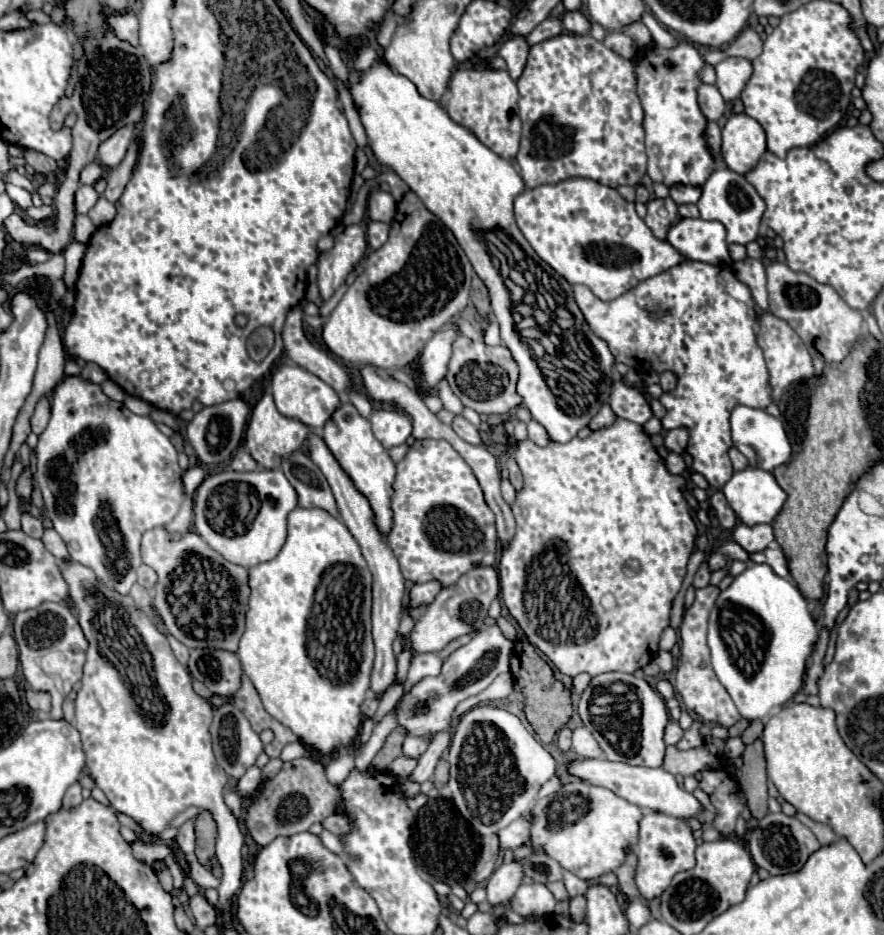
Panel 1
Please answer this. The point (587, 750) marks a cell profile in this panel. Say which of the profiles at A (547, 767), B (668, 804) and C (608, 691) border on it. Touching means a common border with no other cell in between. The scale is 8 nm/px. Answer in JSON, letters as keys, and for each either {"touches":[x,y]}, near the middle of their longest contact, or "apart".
{"A":"apart","B":{"touches":[588,757]},"C":{"touches":[593,738]}}

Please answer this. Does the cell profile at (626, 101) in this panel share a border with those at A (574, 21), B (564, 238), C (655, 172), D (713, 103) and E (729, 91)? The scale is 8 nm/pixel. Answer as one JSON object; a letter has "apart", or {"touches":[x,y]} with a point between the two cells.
{"A":{"touches":[575,33]},"B":{"touches":[570,178]},"C":{"touches":[642,116]},"D":"apart","E":"apart"}

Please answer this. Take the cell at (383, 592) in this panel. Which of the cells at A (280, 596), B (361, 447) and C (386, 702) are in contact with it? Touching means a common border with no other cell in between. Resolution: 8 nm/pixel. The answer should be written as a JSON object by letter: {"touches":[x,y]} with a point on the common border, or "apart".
{"A":{"touches":[372,596]},"B":{"touches":[353,483]},"C":{"touches":[388,688]}}

